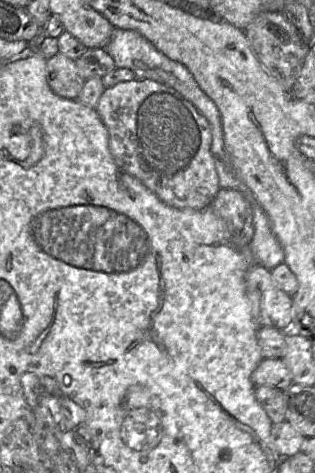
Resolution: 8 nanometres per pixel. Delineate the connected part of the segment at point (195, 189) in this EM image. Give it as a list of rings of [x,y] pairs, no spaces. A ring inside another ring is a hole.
[[[134,79],[106,88],[96,106],[109,132],[109,148],[117,166],[140,180],[164,204],[177,208],[207,208],[219,191],[211,153],[212,134],[207,119],[177,90],[150,79]]]

